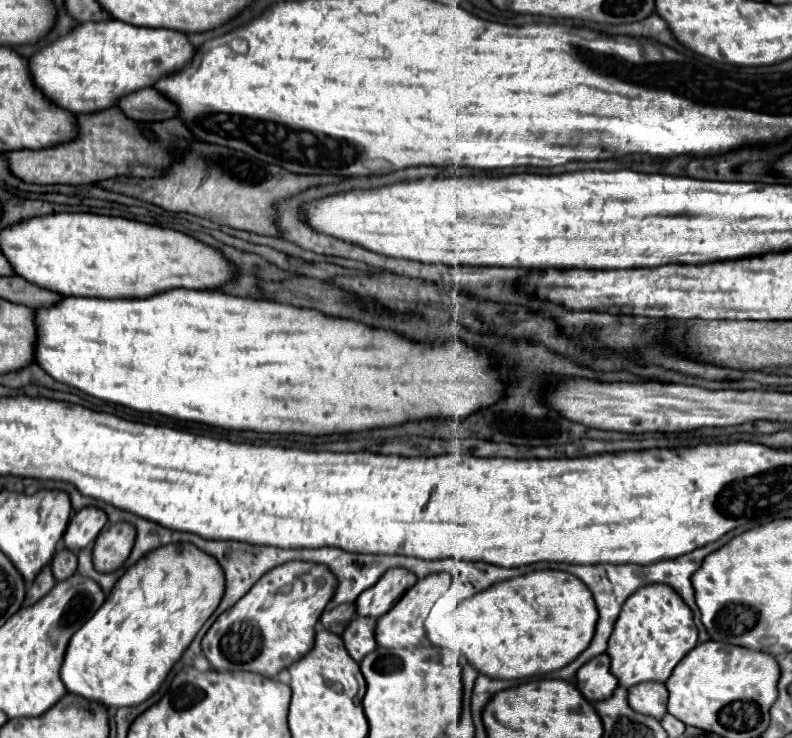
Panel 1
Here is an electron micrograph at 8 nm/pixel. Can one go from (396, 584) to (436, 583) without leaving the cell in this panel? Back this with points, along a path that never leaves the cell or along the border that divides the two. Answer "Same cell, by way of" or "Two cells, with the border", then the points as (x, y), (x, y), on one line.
Two cells, with the border (377, 619), (386, 614), (419, 579)

